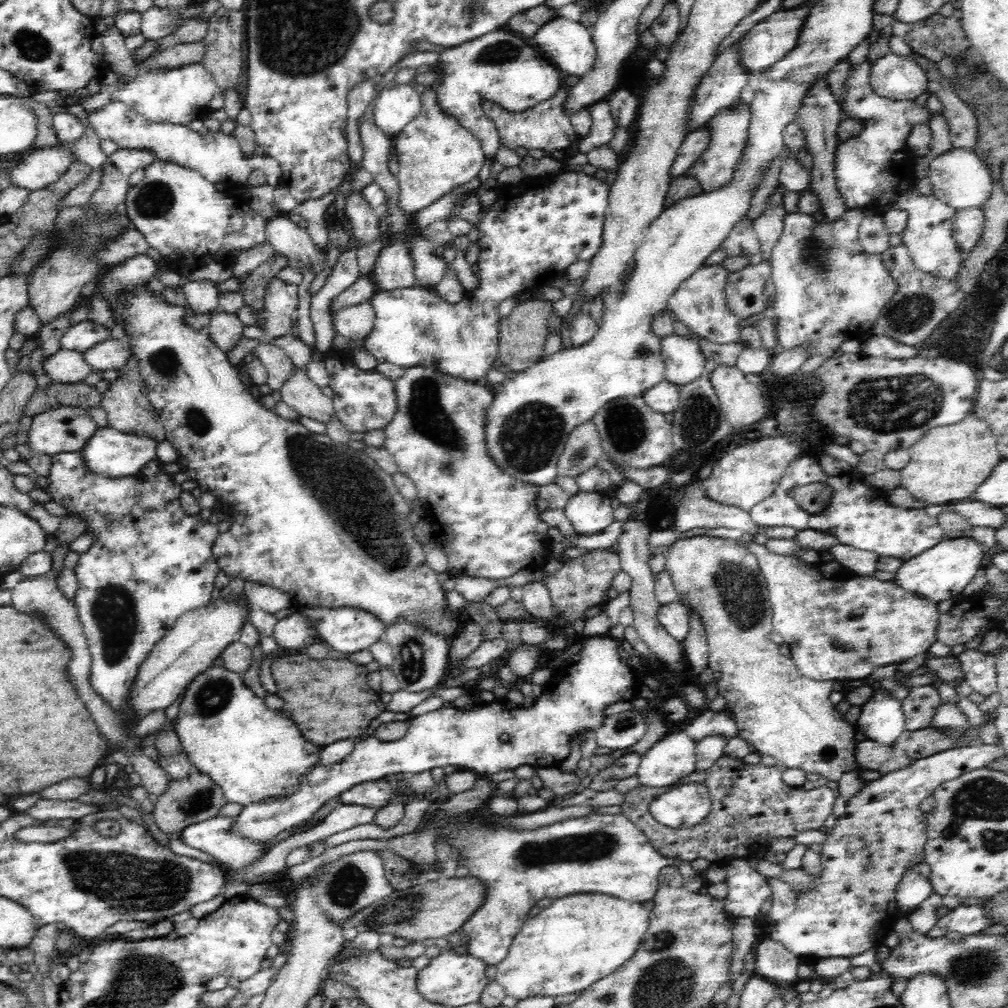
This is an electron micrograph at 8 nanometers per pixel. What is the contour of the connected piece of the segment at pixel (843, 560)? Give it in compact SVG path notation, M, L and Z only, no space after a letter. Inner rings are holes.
M840 542L829 548L826 555L826 559L831 559L837 567L858 575L876 572L876 562L880 557L878 553L854 549Z

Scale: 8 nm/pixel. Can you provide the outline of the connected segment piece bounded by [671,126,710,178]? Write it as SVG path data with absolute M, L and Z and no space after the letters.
M705 127L698 128L687 134L683 146L676 156L676 161L671 169L671 178L678 178L686 174L692 164L700 158L700 154L706 150L710 142L710 131Z

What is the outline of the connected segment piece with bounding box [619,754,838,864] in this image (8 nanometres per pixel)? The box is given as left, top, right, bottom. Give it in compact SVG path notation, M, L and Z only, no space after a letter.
M726 754L706 770L694 771L685 776L685 782L698 782L708 788L710 798L709 812L705 817L690 827L670 827L660 824L652 815L649 806L655 797L670 787L647 788L636 786L623 794L623 801L619 804L622 814L631 819L640 830L645 832L652 846L666 858L679 859L680 861L691 862L696 858L706 858L710 863L730 864L735 858L754 858L769 852L770 838L791 838L806 830L820 830L826 822L826 818L832 814L836 792L826 785L810 790L803 787L788 786L782 778L782 770L775 765L765 766L762 763L747 764L743 759L734 758Z

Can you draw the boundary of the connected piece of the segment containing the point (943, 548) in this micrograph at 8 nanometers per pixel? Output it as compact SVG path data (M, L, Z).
M972 537L944 538L930 550L925 550L922 554L903 561L894 571L896 577L892 583L906 593L912 593L916 597L937 602L937 604L948 599L956 599L962 595L964 588L970 584L976 572L980 570L987 550L984 545L976 542Z

